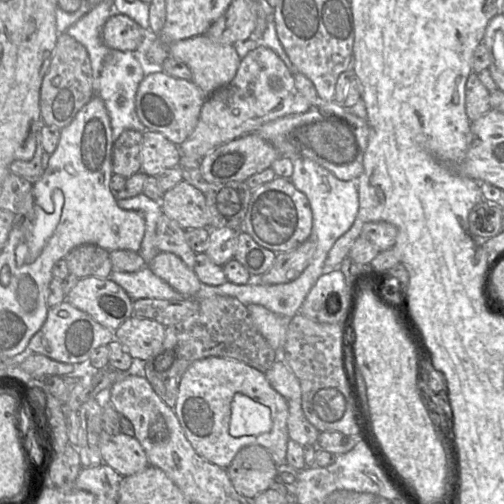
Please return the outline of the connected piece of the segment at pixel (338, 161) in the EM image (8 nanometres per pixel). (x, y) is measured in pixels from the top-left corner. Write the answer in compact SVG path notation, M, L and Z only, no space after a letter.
M335 100L320 102L304 113L290 114L262 125L256 132L271 143L281 156L293 159L308 158L332 172L339 180L349 181L358 178L363 172L363 158L368 145L370 128L365 119L352 114L347 107Z

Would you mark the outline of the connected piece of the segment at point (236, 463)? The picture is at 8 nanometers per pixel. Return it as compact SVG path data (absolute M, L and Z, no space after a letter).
M249 445L235 455L226 470L237 493L253 500L270 488L277 474L277 465L267 449Z

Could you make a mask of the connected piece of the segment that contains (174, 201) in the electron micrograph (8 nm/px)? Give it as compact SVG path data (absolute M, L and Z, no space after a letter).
M183 180L163 194L160 205L162 213L175 220L184 230L210 229L210 211L204 194L201 190Z

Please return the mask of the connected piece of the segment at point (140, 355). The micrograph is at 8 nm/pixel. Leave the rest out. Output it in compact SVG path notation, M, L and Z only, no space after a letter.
M131 316L115 331L118 340L138 363L145 362L156 354L165 339L166 327L147 318Z

